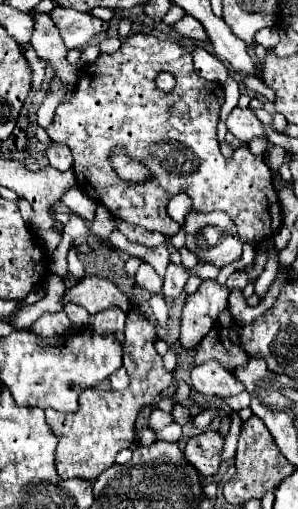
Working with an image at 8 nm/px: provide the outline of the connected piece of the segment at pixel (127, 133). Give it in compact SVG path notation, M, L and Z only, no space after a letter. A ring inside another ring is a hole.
M131 34L123 38L121 48L115 54L99 54L95 62L83 66L81 78L75 84L73 98L63 102L55 110L53 122L45 128L53 142L69 146L73 154L73 172L77 178L77 186L91 194L95 202L109 206L109 210L123 222L141 226L145 230L157 230L167 238L179 232L179 222L167 214L167 204L177 194L187 194L193 200L195 212L213 212L223 210L237 224L241 240L253 240L255 244L271 238L279 232L281 206L275 188L271 186L271 170L263 162L251 154L247 144L241 145L231 160L225 160L219 142L217 142L217 122L219 110L223 102L223 86L217 82L203 80L195 74L191 54L183 50L177 42L159 40L151 34ZM161 72L169 72L175 76L175 88L171 92L163 92L157 88L155 78ZM111 148L125 150L129 158L137 158L137 162L145 162L149 166L149 174L153 178L145 182L137 182L139 186L129 186L129 182L121 182L117 174L113 174L113 166L109 166Z

